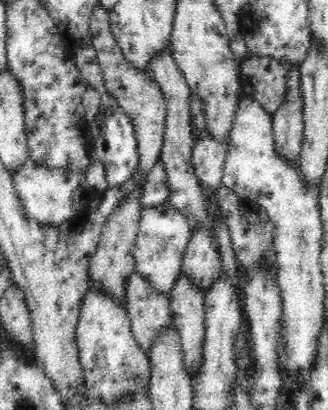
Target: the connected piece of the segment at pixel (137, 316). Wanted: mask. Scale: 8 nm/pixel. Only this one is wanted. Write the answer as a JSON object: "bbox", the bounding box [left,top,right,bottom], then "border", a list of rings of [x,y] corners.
{"bbox":[125,269,173,353],"border":[[[136,269],[126,279],[125,304],[131,331],[140,348],[149,353],[161,330],[173,322],[170,299],[154,289]]]}

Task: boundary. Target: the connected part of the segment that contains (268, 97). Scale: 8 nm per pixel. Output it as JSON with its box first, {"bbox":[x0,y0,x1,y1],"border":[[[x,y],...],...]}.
{"bbox":[238,56,287,115],"border":[[[248,56],[238,63],[242,90],[254,98],[270,115],[286,100],[287,67],[271,56]]]}

